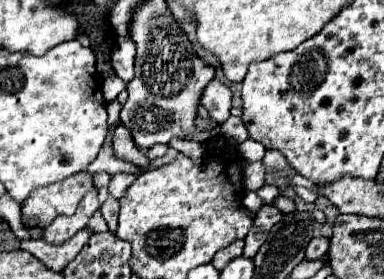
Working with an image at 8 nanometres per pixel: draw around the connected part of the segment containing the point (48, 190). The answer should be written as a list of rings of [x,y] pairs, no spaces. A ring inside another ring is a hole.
[[[77,172],[63,182],[33,190],[21,204],[21,218],[27,228],[49,226],[57,216],[71,216],[87,190],[95,188],[91,174]]]

